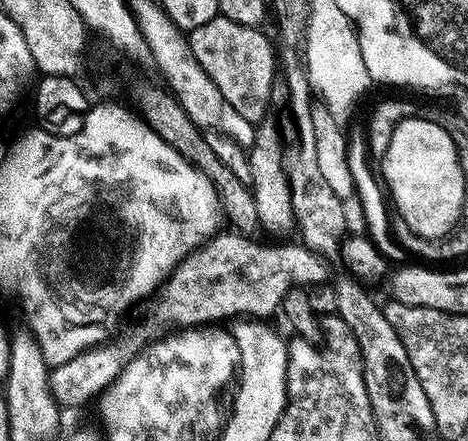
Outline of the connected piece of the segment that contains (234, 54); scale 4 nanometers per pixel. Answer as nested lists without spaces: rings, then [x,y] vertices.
[[[218,16],[207,20],[207,24],[199,24],[199,28],[190,30],[187,34],[195,60],[199,60],[199,64],[203,64],[203,72],[207,72],[207,76],[215,80],[219,92],[223,92],[223,100],[227,100],[227,104],[231,104],[231,108],[235,108],[235,112],[239,112],[243,120],[254,124],[260,123],[270,113],[269,97],[275,81],[273,73],[276,70],[278,73],[279,70],[275,54],[273,58],[273,46],[263,31],[264,29],[235,24],[235,20]]]

